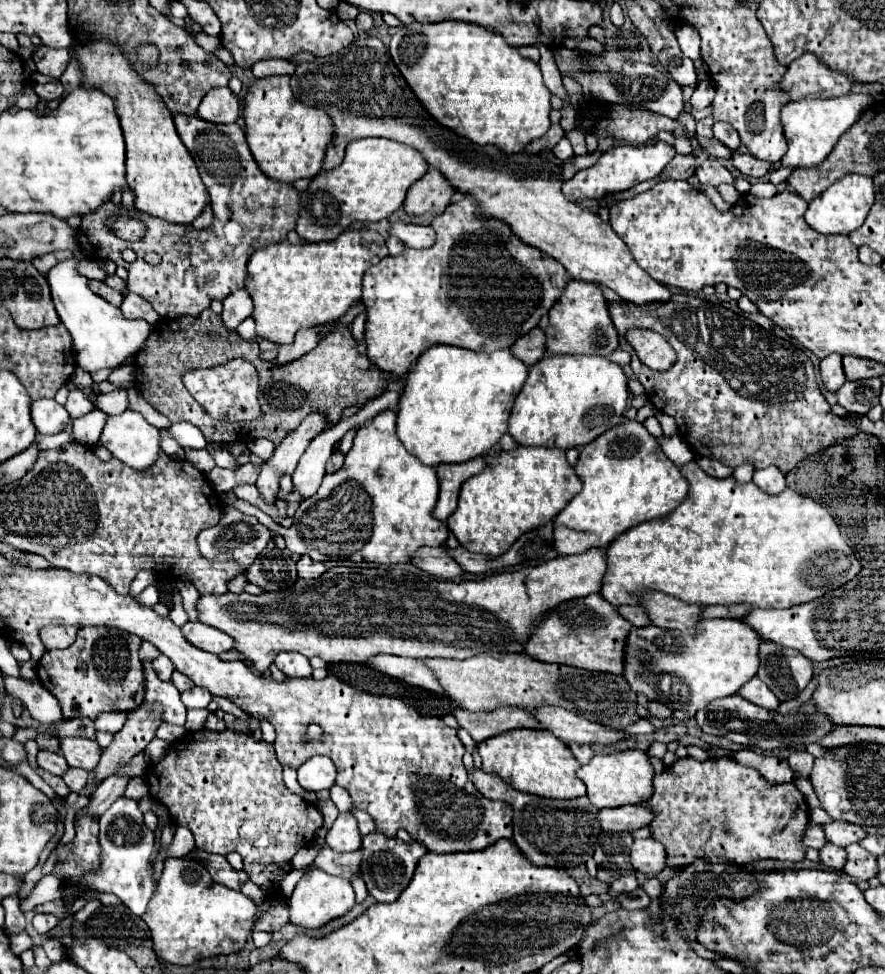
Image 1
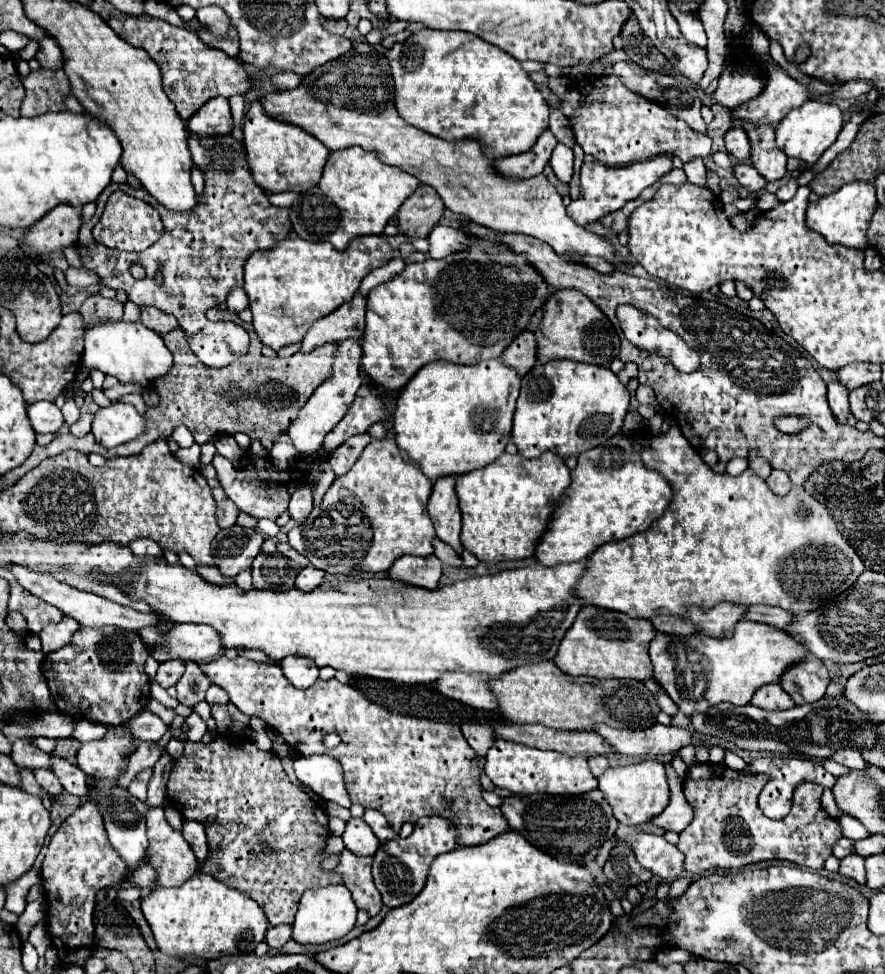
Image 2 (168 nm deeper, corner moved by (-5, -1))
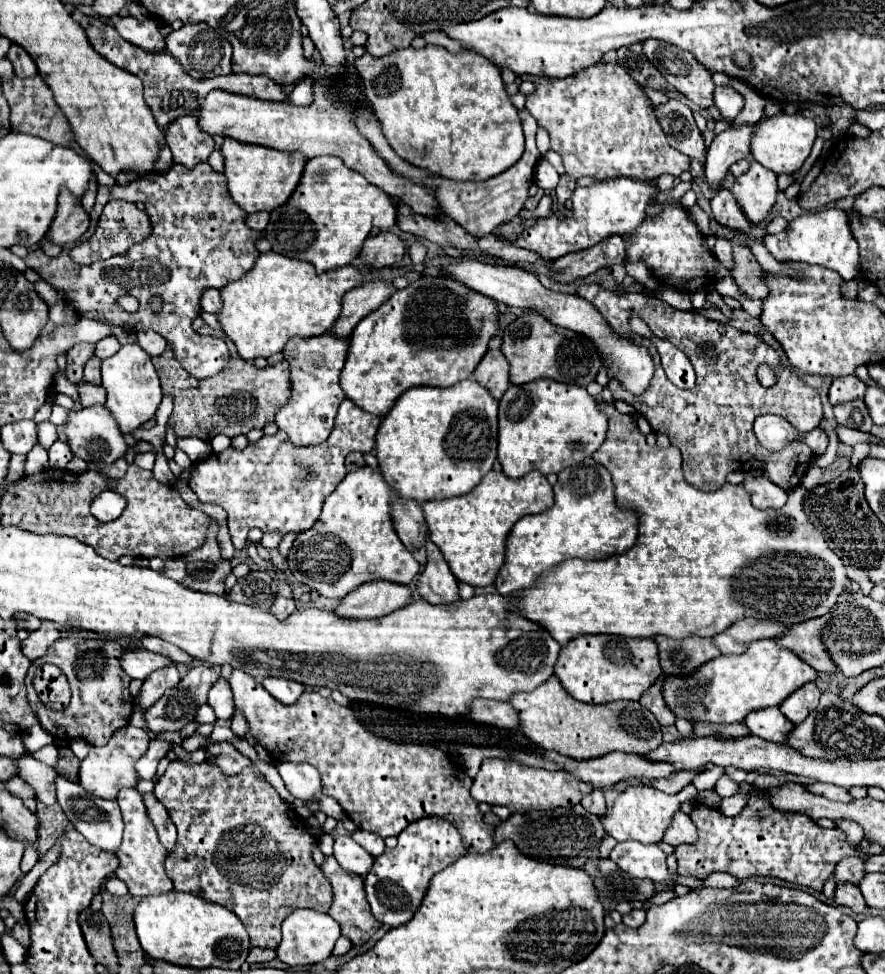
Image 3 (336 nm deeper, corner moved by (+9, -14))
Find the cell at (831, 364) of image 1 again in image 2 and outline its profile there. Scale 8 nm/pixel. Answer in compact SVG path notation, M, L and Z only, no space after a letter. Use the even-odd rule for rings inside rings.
M834 380L828 384L828 402L838 422L846 422L850 408L848 408L848 388L842 386L842 382Z

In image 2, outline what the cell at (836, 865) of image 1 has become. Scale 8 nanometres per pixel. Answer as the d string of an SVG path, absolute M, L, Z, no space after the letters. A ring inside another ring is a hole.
M857 854L842 858L840 860L839 873L855 880L858 884L865 885L866 870L864 858Z

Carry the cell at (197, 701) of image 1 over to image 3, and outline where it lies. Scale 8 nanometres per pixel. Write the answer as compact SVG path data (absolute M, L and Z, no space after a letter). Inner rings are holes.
M220 677L220 681L210 689L208 703L214 709L218 719L232 719L234 715L234 699L232 699L232 689L226 679Z

